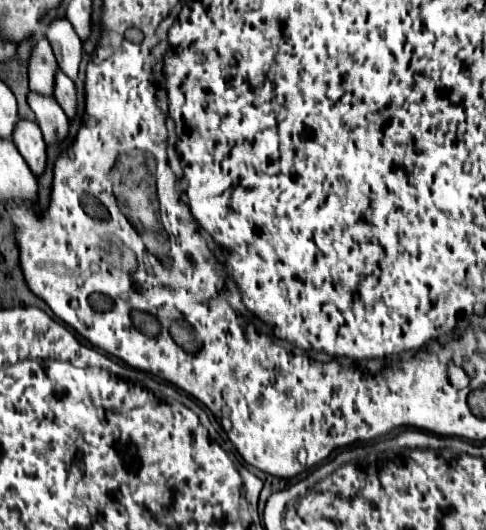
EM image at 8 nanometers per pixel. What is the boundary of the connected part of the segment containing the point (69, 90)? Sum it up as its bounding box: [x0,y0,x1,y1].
[53,69,77,117]

